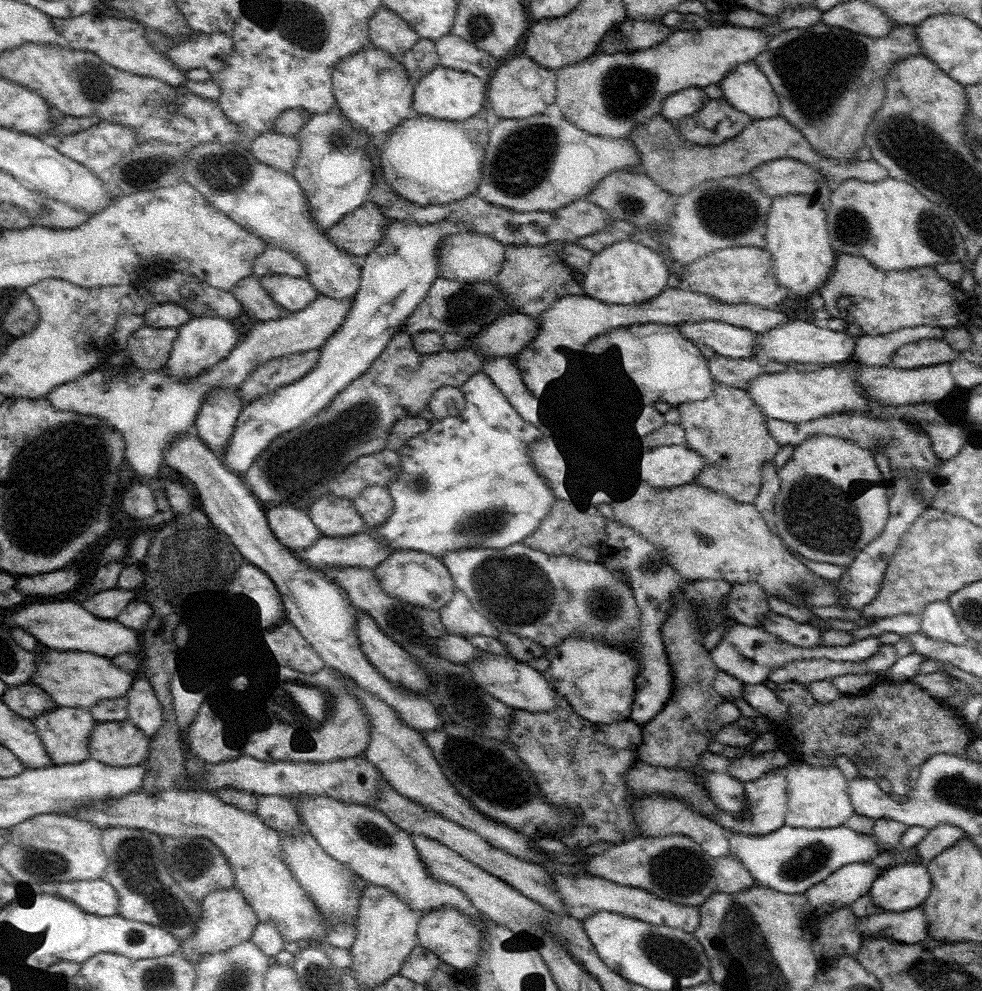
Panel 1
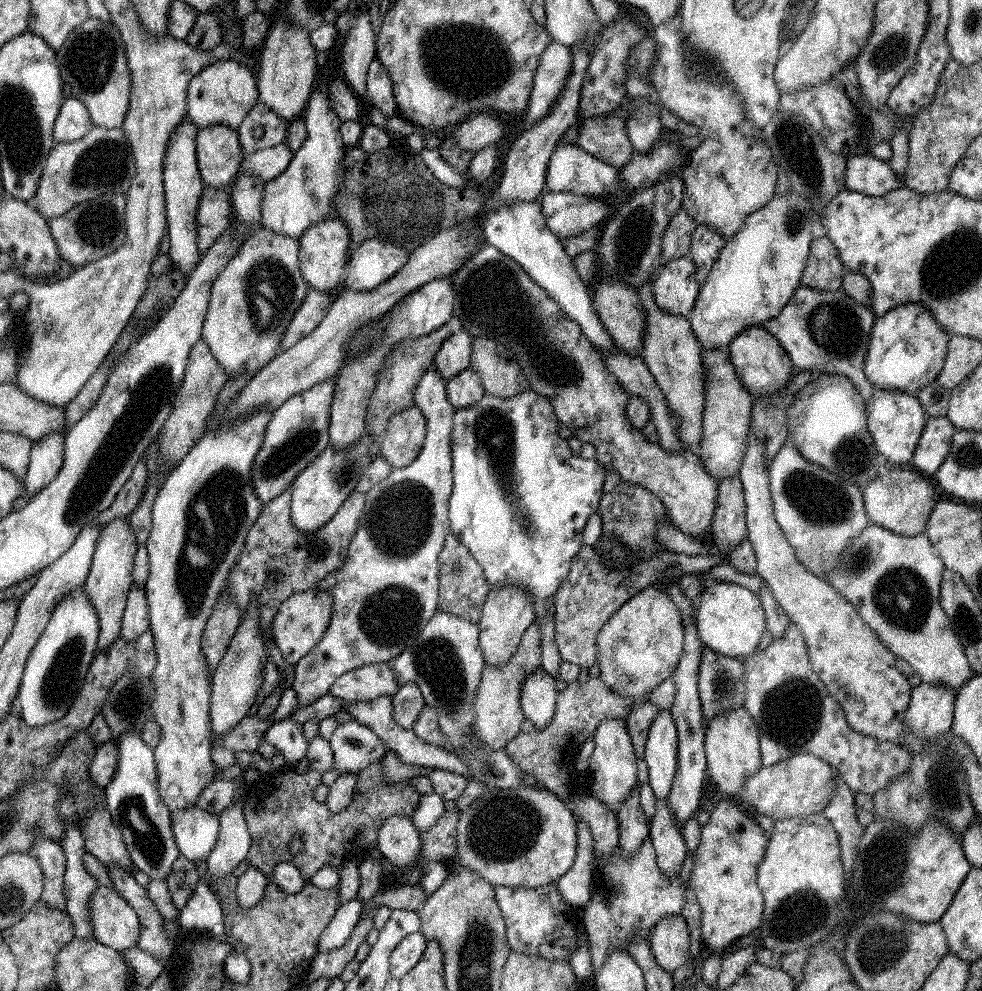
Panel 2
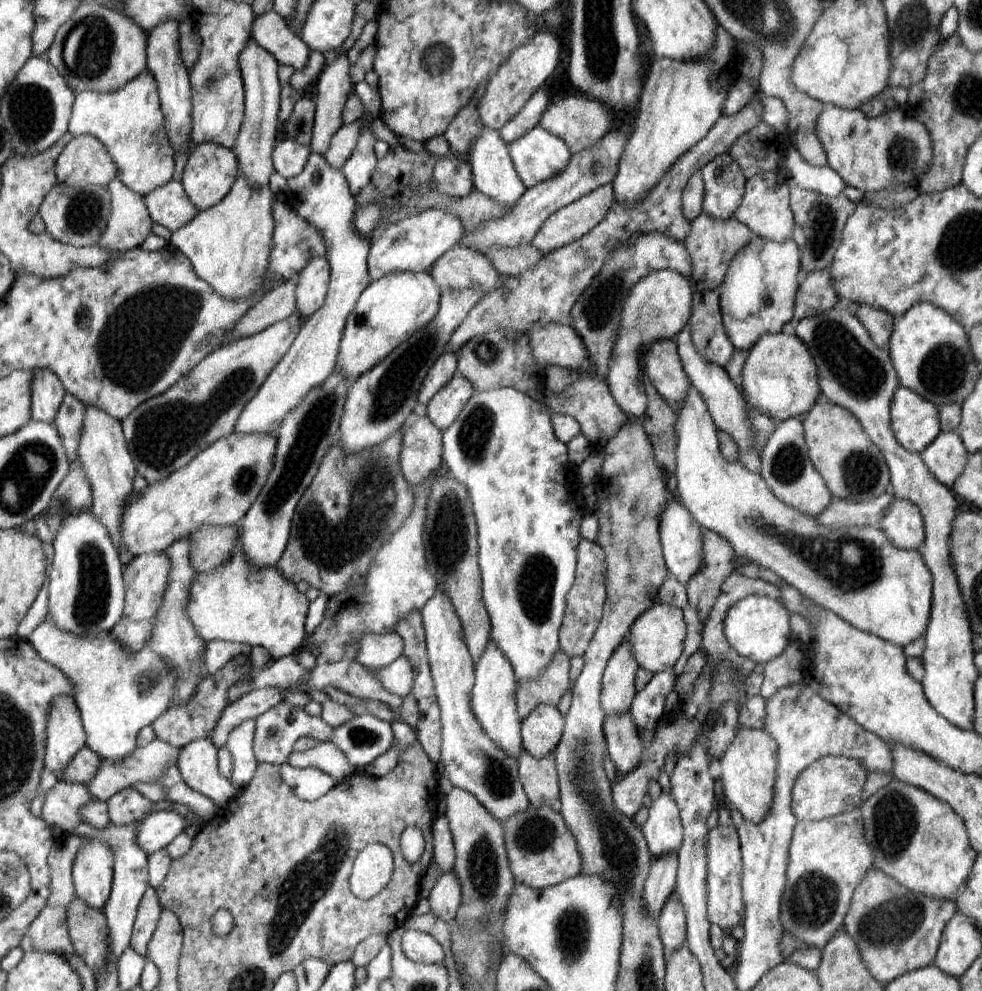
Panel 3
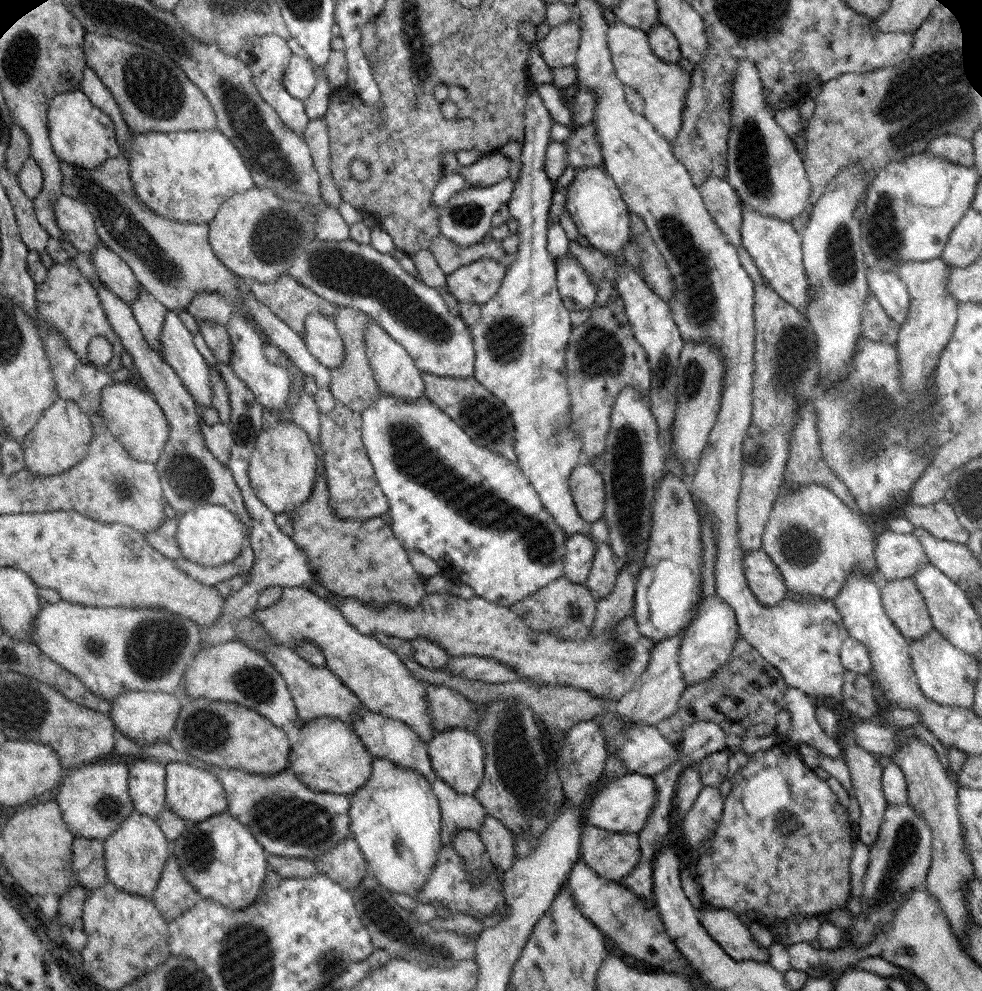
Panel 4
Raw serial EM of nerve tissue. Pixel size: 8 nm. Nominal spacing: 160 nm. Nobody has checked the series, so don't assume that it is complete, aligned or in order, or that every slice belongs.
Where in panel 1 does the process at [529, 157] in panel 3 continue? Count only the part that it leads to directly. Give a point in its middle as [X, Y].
[204, 342]

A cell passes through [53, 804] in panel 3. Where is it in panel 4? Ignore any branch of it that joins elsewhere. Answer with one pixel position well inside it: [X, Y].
[638, 8]

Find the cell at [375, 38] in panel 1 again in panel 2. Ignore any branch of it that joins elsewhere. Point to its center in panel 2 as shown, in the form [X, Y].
[965, 354]

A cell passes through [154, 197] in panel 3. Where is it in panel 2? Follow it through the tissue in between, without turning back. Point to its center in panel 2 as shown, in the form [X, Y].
[214, 217]

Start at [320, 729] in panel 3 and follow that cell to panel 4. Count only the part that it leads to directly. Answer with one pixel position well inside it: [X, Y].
[519, 343]

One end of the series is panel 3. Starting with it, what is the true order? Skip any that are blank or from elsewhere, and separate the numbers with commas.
3, 4, 2, 1

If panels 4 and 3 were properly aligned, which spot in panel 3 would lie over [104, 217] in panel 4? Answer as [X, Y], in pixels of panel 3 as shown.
[650, 945]

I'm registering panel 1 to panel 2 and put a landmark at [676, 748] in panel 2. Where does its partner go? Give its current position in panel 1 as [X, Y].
[756, 329]

